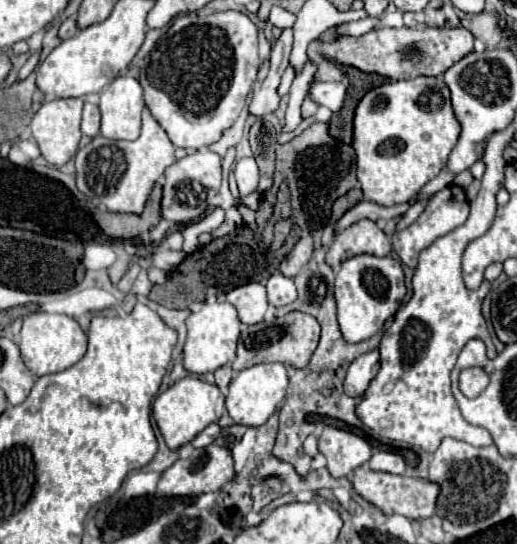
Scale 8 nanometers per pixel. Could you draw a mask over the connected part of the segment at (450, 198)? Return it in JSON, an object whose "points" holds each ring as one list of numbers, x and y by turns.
{"points":[[449,184,429,200,429,204,425,206,425,212,411,226,407,226,405,230,393,234,393,250,397,252,397,256,401,258,403,264,415,268,421,250,431,246,439,236,447,234,449,230,461,226,467,220,467,216,469,216,469,200,465,196,465,190,461,186,451,186]]}

